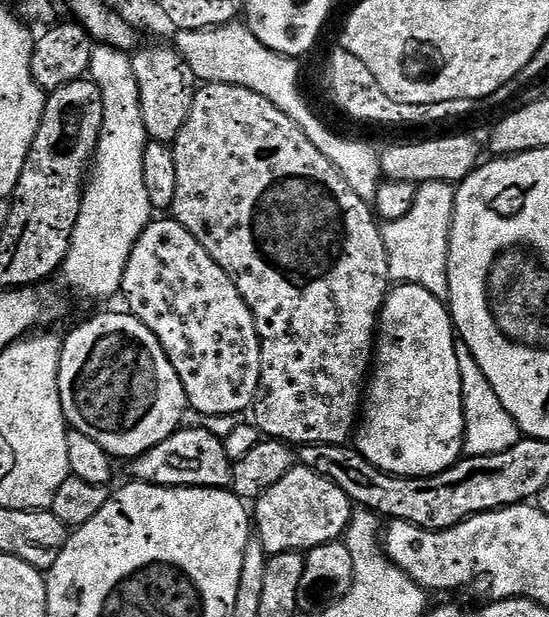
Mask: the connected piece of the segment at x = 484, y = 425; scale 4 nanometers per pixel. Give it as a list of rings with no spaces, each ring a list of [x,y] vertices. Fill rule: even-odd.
[[[462,341],[457,342],[458,373],[462,375],[462,405],[464,406],[464,449],[465,456],[486,457],[490,453],[506,453],[522,438],[520,427],[506,413],[506,405],[498,401],[498,393],[494,393],[494,385],[486,381],[486,373],[474,361],[474,353]]]

